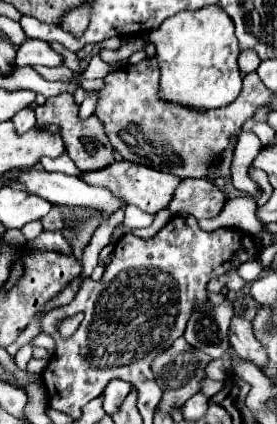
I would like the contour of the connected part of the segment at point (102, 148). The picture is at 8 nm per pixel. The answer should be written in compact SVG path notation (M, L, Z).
M61 93L57 97L49 97L45 105L35 109L35 113L37 113L37 125L57 125L61 129L65 149L81 171L99 171L113 163L113 147L105 135L103 123L99 119L95 119L95 115L91 115L87 121L81 121L79 107L75 105L71 93Z

